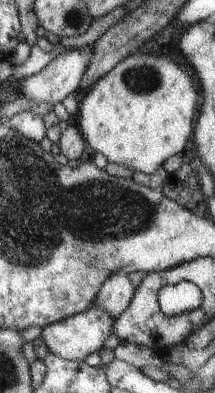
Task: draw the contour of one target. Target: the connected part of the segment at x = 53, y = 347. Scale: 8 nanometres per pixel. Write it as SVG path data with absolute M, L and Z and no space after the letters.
M91 305L87 310L67 317L66 320L42 328L41 337L49 351L65 360L82 361L90 353L99 351L104 341L114 333L115 319L102 306Z

